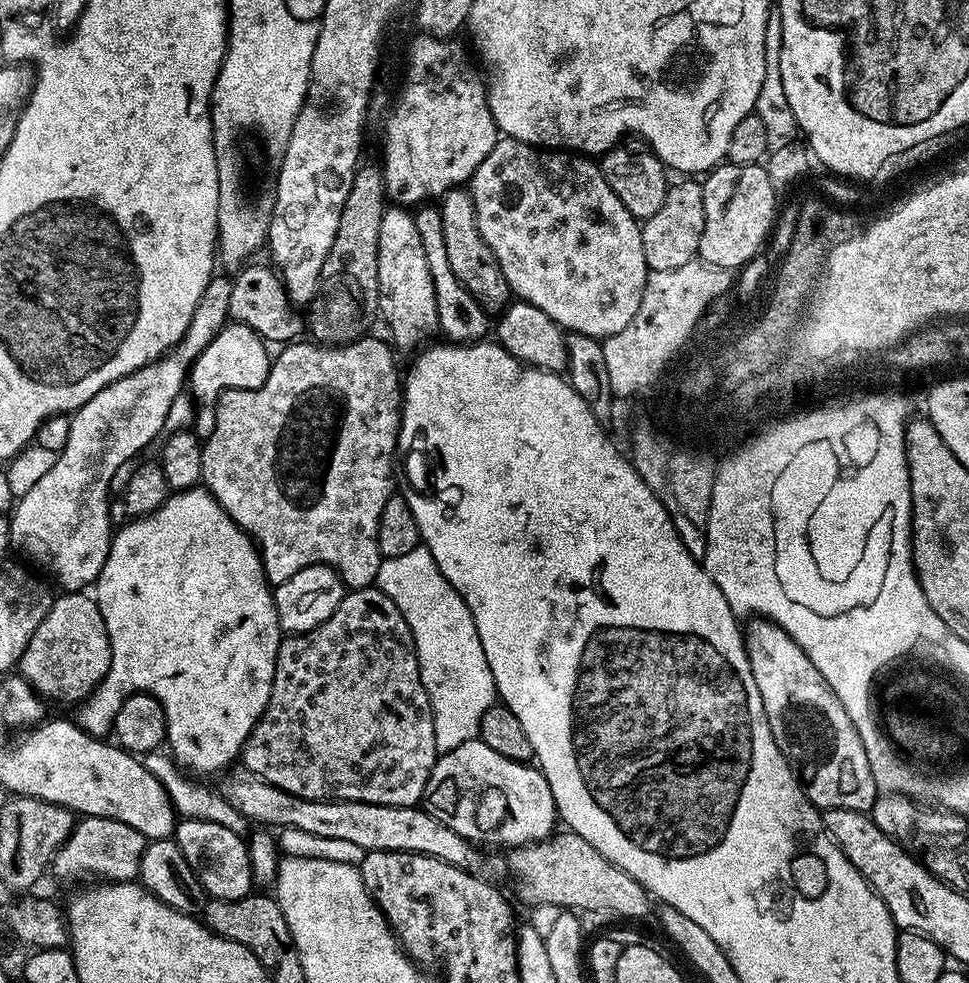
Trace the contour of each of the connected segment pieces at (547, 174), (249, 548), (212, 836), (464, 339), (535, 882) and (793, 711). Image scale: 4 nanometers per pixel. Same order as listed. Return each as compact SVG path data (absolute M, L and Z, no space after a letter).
M500 138L497 139L494 150L490 150L486 158L482 158L482 166L474 170L470 191L474 202L476 229L482 234L486 246L494 250L498 258L498 266L502 266L502 274L506 274L506 282L512 288L513 297L538 306L538 310L550 314L550 318L554 318L554 322L568 332L581 332L597 338L618 334L618 330L622 330L622 326L629 324L634 314L638 314L638 306L642 302L646 278L650 271L646 254L642 254L642 234L640 233L642 224L630 214L630 210L626 210L626 206L622 206L618 194L610 190L610 185L606 183L606 178L595 159L567 150L537 148L536 145L527 144L521 140Z
M203 486L188 488L185 492L172 492L167 502L158 506L158 510L154 510L149 516L137 516L127 522L129 524L124 524L121 528L119 525L115 529L112 543L108 545L108 557L94 585L94 599L98 610L102 610L102 618L106 622L112 647L108 673L105 674L102 683L97 684L95 699L119 702L128 696L133 696L135 692L147 692L160 702L164 711L168 723L166 744L175 763L189 773L220 771L223 773L233 763L231 760L241 755L246 738L254 730L254 726L270 702L276 655L282 639L276 613L276 598L267 578L264 577L260 549L253 544L252 537L236 525L234 518L226 514L224 507Z
M181 819L176 825L174 839L211 899L241 900L253 891L252 854L243 835L217 822Z
M428 202L417 207L414 215L418 226L418 234L422 238L422 246L426 249L426 262L430 265L430 278L434 278L434 299L438 301L438 322L440 323L439 335L445 341L454 344L474 344L483 341L487 337L484 335L487 332L489 335L490 332L490 316L489 313L484 311L484 307L476 301L474 294L470 294L470 290L466 290L466 286L462 286L462 282L458 282L454 270L450 270L450 261L446 258L446 237L442 234L442 214L439 207L435 203Z
M571 830L557 831L545 840L536 840L533 844L521 844L513 847L506 856L506 872L516 883L516 892L528 904L553 904L556 910L579 910L584 912L613 912L616 916L644 916L648 912L650 893L626 870L614 866L586 838Z
M753 619L753 624L746 628L744 648L750 653L754 682L762 694L762 706L768 710L770 730L776 733L778 750L782 750L789 762L797 762L804 752L812 752L815 748L832 748L825 760L816 764L812 777L806 780L806 791L811 804L824 808L848 808L851 811L871 813L874 799L874 781L870 766L864 758L862 742L856 735L856 727L848 722L846 710L838 702L838 694L830 690L821 676L816 675L814 662L806 658L798 645L793 644L789 636L784 635L772 620Z

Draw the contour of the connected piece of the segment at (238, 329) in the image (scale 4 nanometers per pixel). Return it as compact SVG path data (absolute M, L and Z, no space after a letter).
M231 321L210 341L203 352L194 360L188 377L188 390L200 405L215 405L217 398L230 389L260 389L269 376L271 355L266 350L265 341L244 323Z

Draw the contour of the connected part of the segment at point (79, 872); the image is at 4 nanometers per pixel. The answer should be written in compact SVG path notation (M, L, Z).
M86 816L77 819L72 833L56 852L50 865L51 875L60 880L84 880L80 882L132 882L140 872L140 859L146 841L134 826L118 822L114 818Z

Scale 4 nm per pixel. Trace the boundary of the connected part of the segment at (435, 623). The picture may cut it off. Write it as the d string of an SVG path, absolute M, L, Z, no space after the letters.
M421 546L398 558L381 559L375 587L381 588L402 610L402 618L410 626L422 686L426 686L432 707L437 753L477 739L486 710L498 700L494 674L490 674L490 662L486 662L486 650L482 650L472 611L458 590L446 582L438 562L434 562L434 554Z

